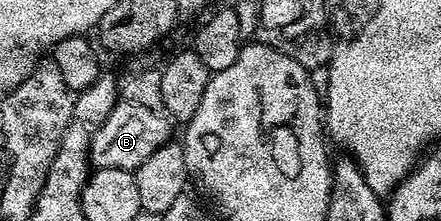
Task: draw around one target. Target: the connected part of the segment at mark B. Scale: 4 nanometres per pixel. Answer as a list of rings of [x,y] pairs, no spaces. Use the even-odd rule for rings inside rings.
[[[120,100],[91,135],[88,161],[95,168],[135,171],[150,154],[170,141],[171,127],[172,121],[158,109]]]

